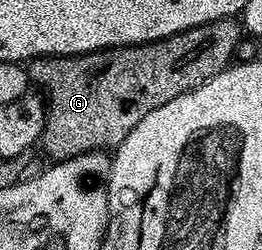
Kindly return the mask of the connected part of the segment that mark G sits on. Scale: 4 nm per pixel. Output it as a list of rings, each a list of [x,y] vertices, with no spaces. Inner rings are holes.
[[[224,17],[199,27],[191,27],[167,39],[148,41],[142,45],[119,45],[115,49],[78,53],[76,57],[33,58],[27,65],[30,82],[36,88],[38,85],[42,89],[40,92],[47,98],[45,132],[41,134],[39,142],[40,148],[45,148],[44,156],[56,163],[84,153],[116,150],[123,139],[131,135],[135,123],[139,123],[143,115],[155,111],[155,107],[163,107],[163,103],[171,103],[171,99],[207,83],[207,79],[228,69],[241,37],[242,26],[236,20]]]

